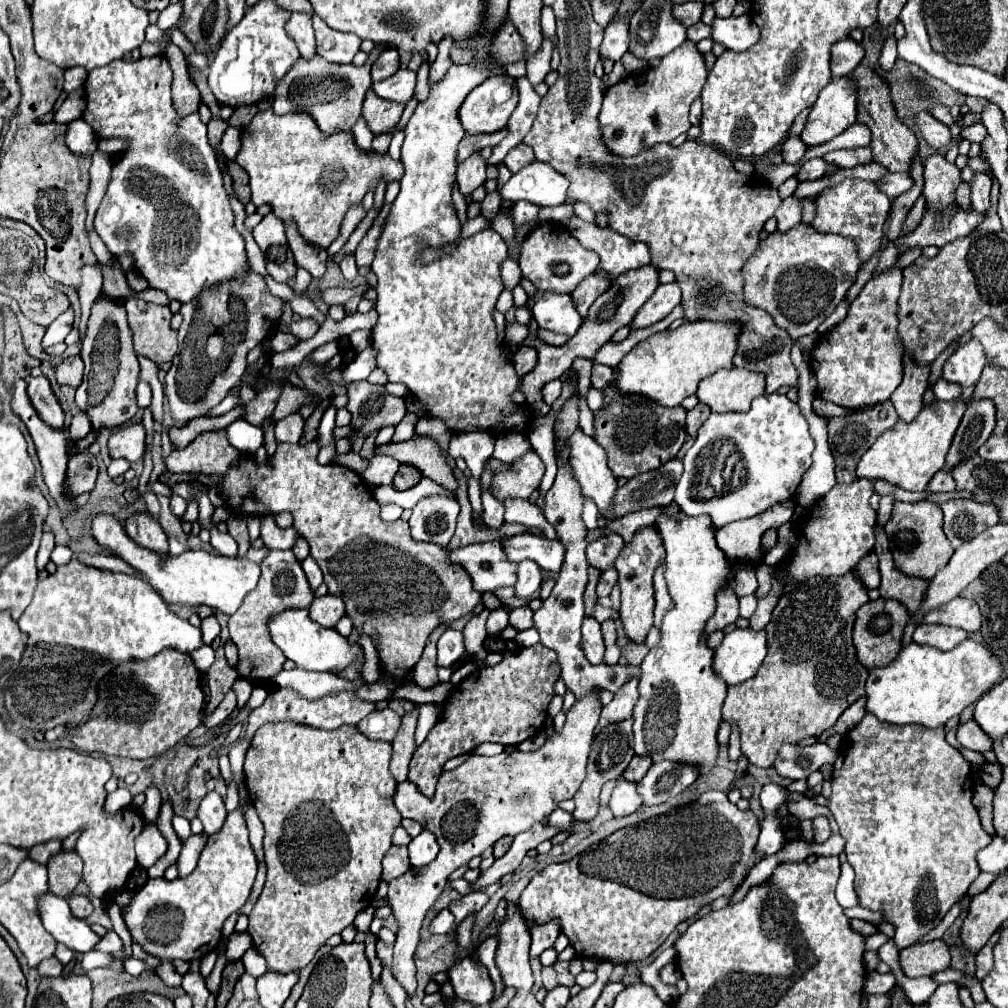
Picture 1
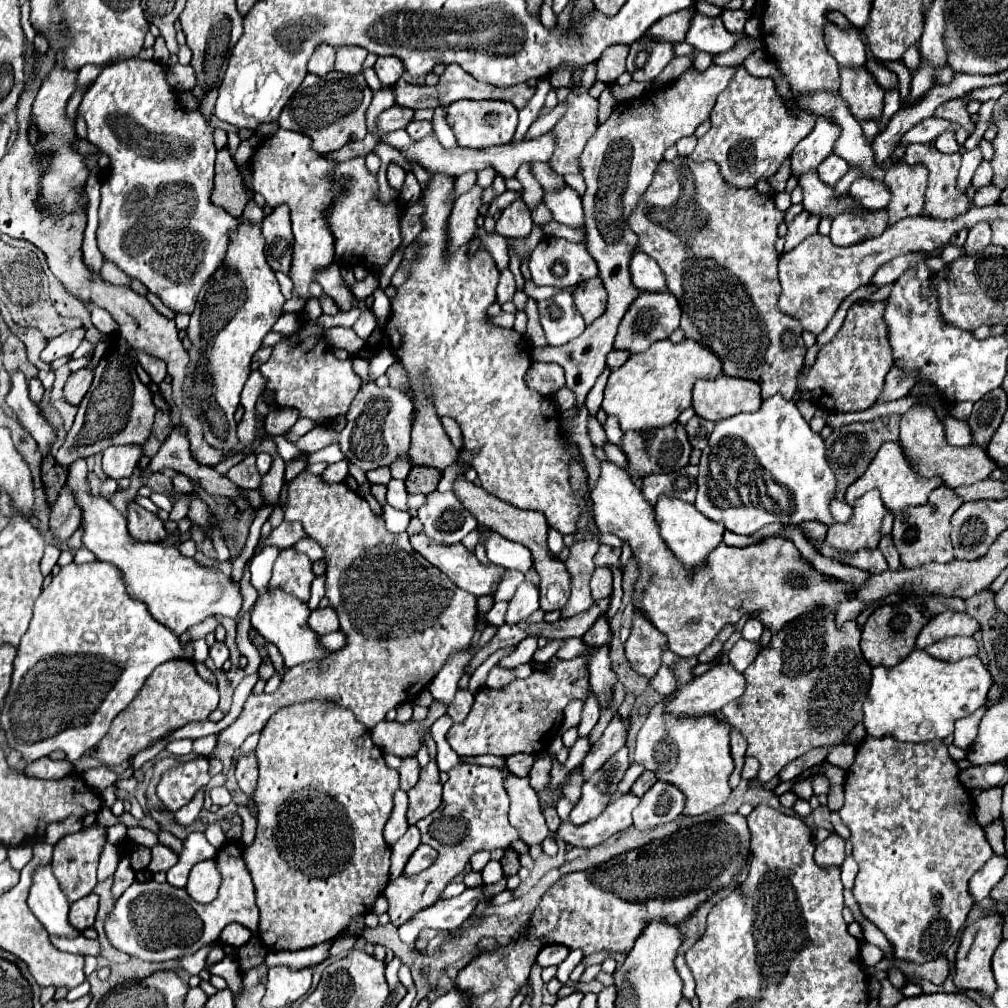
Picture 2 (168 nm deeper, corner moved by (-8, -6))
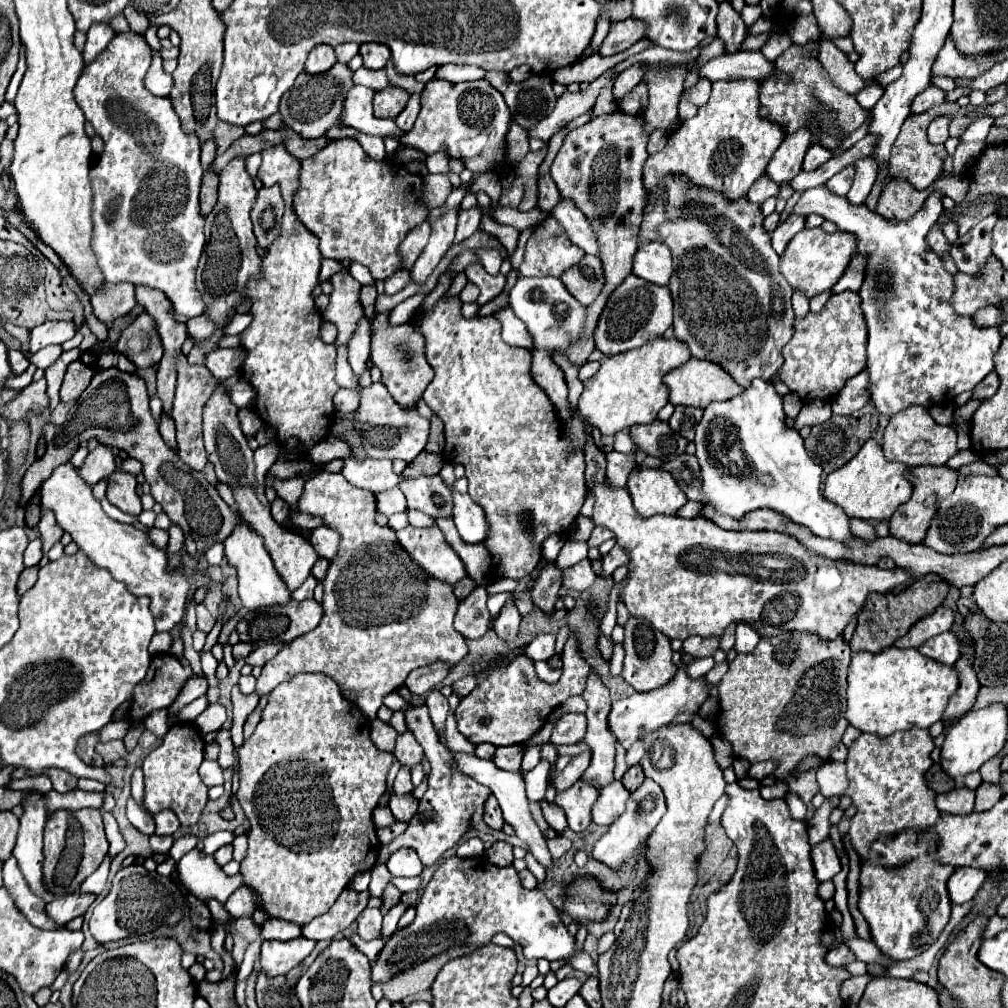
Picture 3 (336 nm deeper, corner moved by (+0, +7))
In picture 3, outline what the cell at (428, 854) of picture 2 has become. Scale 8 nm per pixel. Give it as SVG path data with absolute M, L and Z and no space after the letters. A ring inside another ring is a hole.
M401 848L391 854L387 860L387 868L393 876L419 876L423 866L413 848Z

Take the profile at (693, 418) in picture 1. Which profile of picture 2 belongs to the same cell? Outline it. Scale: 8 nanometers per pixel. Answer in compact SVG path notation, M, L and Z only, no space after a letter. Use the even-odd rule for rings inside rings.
M701 417L689 419L689 423L685 425L685 431L687 431L689 443L693 445L693 449L703 449L707 445L707 439L709 439L713 427L715 427L713 421L705 421Z

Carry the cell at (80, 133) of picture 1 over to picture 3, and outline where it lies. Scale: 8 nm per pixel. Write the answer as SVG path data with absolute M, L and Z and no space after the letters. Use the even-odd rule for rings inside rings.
M95 24L89 34L87 34L87 44L85 44L85 50L83 50L84 66L87 66L89 62L93 62L93 58L97 58L97 54L101 54L107 44L111 42L111 38L115 36L113 28L107 26L107 24Z

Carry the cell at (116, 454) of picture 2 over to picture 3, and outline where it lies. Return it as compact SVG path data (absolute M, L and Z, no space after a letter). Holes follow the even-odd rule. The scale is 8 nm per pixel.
M99 444L85 458L85 464L79 468L79 474L81 474L81 478L87 484L95 484L101 478L107 478L109 474L113 474L115 470L117 470L117 466L115 466L113 448L111 446L105 446L105 444Z

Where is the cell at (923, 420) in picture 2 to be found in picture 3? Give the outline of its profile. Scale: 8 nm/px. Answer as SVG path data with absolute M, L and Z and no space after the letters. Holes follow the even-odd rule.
M909 406L901 410L901 414L895 414L889 420L889 426L883 434L883 452L887 460L907 464L909 468L915 466L945 466L949 458L953 458L957 450L957 432L951 426L937 424L931 414L923 406Z

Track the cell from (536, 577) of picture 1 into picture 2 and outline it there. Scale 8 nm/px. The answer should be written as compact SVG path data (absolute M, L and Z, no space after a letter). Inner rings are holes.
M523 581L513 599L509 601L505 623L517 625L527 619L535 609L539 609L539 591L531 581Z

